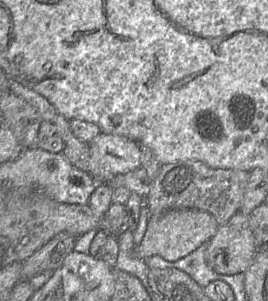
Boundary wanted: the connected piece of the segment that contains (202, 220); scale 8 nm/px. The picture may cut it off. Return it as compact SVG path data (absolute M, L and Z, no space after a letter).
M180 208L150 216L142 242L133 249L133 257L146 259L161 256L168 261L179 260L208 242L216 234L218 227L212 214L199 209Z

